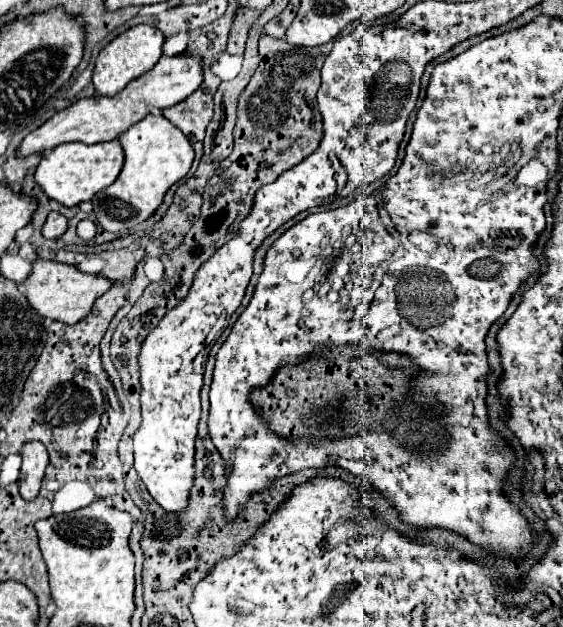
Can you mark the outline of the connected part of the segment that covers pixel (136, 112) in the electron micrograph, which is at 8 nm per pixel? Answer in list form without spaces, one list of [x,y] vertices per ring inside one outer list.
[[[176,55],[176,57],[160,57],[158,65],[138,77],[138,81],[130,81],[122,93],[116,93],[114,97],[90,97],[90,99],[78,99],[70,107],[56,111],[46,123],[30,131],[20,147],[16,149],[18,157],[28,157],[34,153],[46,153],[52,147],[58,147],[60,143],[102,143],[118,139],[120,133],[124,133],[128,127],[144,119],[152,109],[166,109],[174,105],[176,101],[184,101],[190,93],[194,93],[202,83],[202,63],[198,57],[188,55]]]

